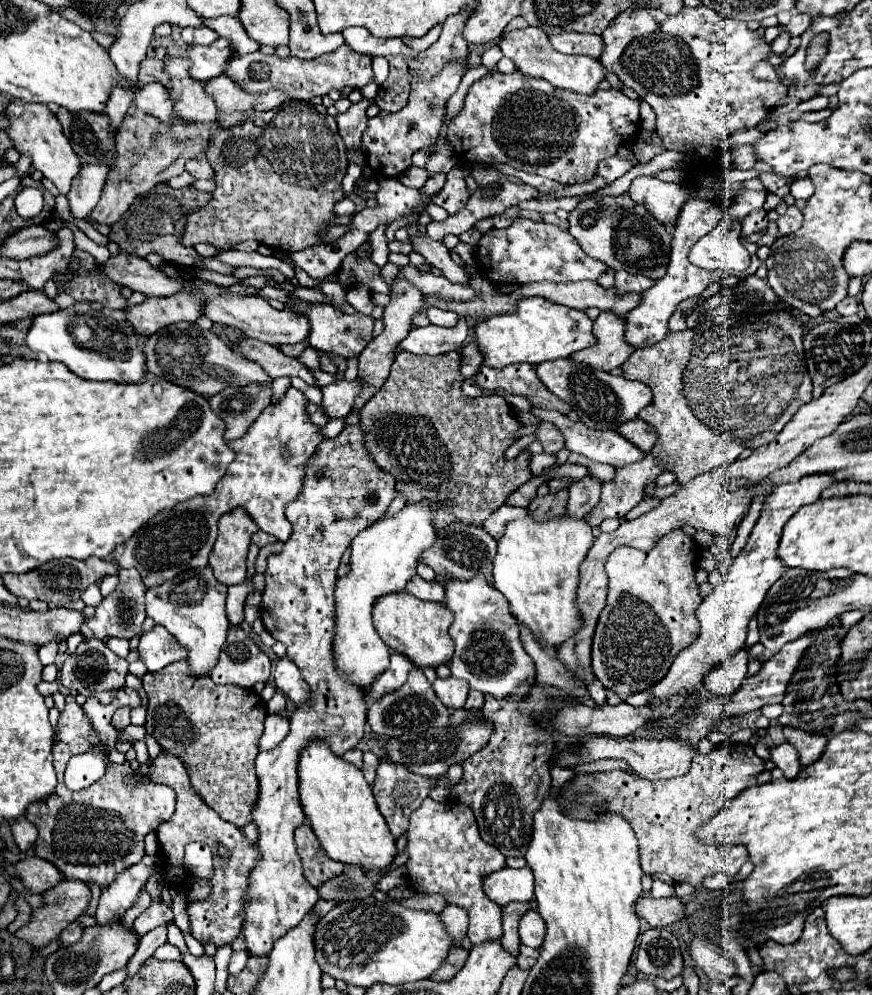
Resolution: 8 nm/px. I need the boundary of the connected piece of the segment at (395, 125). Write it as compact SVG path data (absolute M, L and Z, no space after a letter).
M445 64L439 74L431 78L423 78L417 72L411 72L411 96L405 108L399 112L379 112L369 120L367 130L363 132L363 146L367 150L367 166L385 178L397 178L411 166L413 152L433 146L439 136L439 128L445 118L445 104L457 92L461 78L465 76L465 66L449 66Z

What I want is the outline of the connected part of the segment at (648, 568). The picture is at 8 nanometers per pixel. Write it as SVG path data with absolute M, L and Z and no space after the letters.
M681 528L671 530L663 536L657 546L649 552L641 552L631 546L619 546L613 550L605 562L605 572L609 580L607 604L599 614L595 638L593 638L593 672L597 680L603 682L605 688L611 688L621 698L653 688L673 664L675 656L697 640L699 622L695 618L695 610L701 604L699 586L693 578L697 570L697 546L691 536L687 536Z

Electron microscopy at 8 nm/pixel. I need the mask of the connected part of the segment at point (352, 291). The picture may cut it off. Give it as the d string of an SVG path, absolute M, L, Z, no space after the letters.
M356 284L347 290L346 300L358 312L371 316L374 305L371 302L370 290L363 284Z

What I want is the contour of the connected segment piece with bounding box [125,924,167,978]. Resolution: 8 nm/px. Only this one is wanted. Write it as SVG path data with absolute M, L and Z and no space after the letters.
M161 924L161 926L157 926L155 930L151 930L151 932L147 932L141 940L139 940L139 946L137 946L137 952L129 958L129 962L127 962L127 976L131 978L133 974L137 974L137 970L143 966L143 962L155 952L155 948L157 946L161 946L161 944L165 944L167 942L167 924Z

